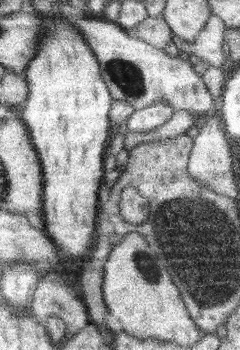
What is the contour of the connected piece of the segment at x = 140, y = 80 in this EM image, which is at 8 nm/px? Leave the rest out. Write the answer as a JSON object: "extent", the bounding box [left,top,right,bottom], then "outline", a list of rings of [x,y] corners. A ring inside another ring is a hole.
{"extent":[70,18,220,120],"outline":[[[70,18],[70,22],[78,26],[78,30],[86,36],[86,42],[90,42],[94,52],[98,54],[102,74],[109,83],[115,100],[128,102],[136,111],[163,100],[177,110],[195,111],[202,120],[218,111],[220,98],[210,94],[202,74],[194,70],[190,58],[170,56],[165,49],[130,34],[119,22],[82,18]]]}

